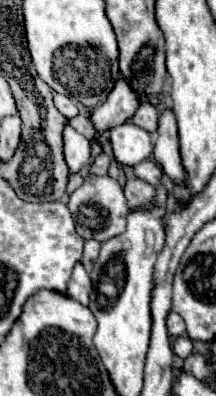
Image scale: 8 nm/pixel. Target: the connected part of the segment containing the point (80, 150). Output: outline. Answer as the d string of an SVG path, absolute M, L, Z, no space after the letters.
M70 125L64 127L64 159L68 163L70 175L78 173L80 169L84 169L84 165L92 161L90 141Z

